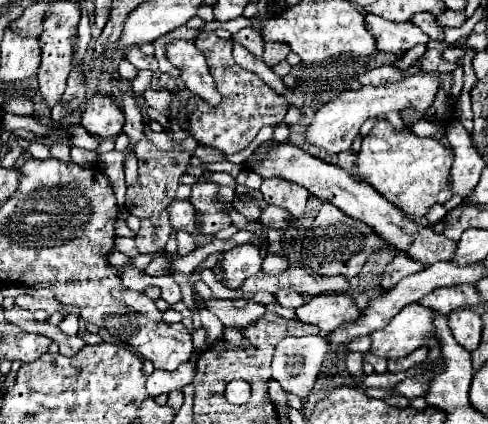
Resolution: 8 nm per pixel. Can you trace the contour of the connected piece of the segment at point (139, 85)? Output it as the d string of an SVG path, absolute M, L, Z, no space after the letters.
M138 70L137 76L129 81L135 93L143 96L147 86L151 83L153 72L150 70Z

